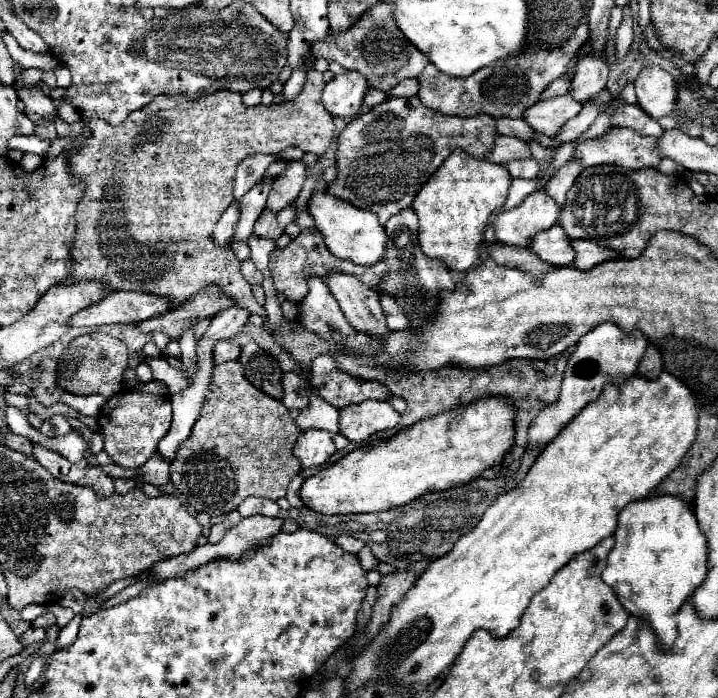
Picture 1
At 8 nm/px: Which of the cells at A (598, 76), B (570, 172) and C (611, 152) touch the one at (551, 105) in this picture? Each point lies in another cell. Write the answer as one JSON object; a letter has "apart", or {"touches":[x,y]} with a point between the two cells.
{"A":{"touches":[575,98]},"B":"apart","C":"apart"}

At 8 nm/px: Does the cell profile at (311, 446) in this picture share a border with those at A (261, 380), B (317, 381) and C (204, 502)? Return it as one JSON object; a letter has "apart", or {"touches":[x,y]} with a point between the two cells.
{"A":"apart","B":"apart","C":{"touches":[293,451]}}

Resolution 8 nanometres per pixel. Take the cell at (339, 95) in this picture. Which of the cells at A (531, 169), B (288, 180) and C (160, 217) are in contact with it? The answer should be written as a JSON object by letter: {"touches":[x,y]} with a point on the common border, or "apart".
{"A":"apart","B":"apart","C":{"touches":[323,103]}}

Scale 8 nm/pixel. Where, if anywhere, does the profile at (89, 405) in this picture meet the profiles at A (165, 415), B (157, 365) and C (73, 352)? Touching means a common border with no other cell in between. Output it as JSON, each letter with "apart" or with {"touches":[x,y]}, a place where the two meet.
{"A":{"touches":[101,408]},"B":"apart","C":{"touches":[85,395]}}

